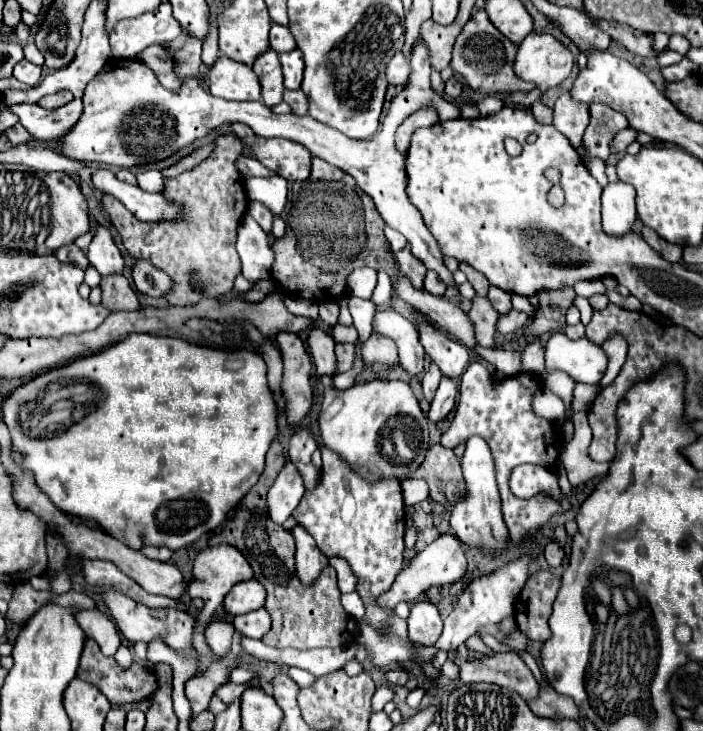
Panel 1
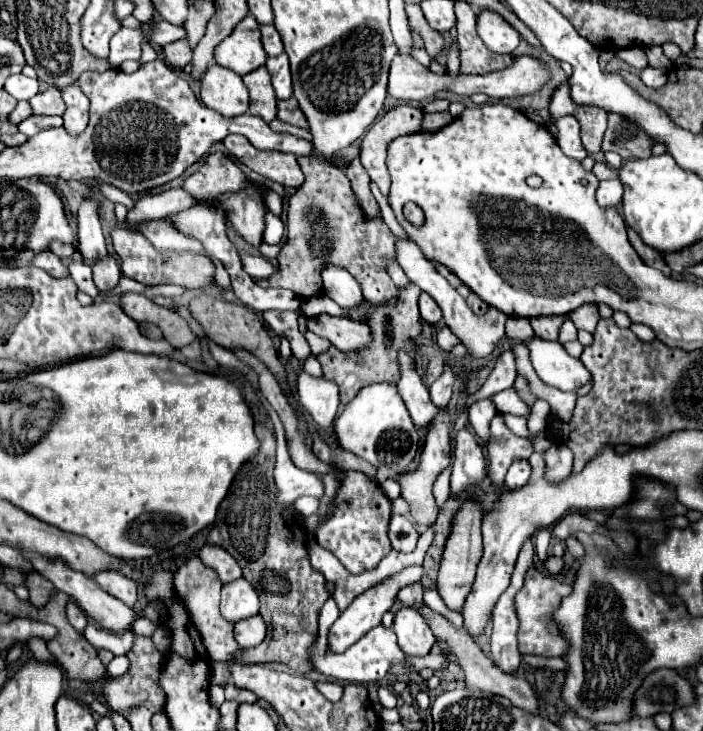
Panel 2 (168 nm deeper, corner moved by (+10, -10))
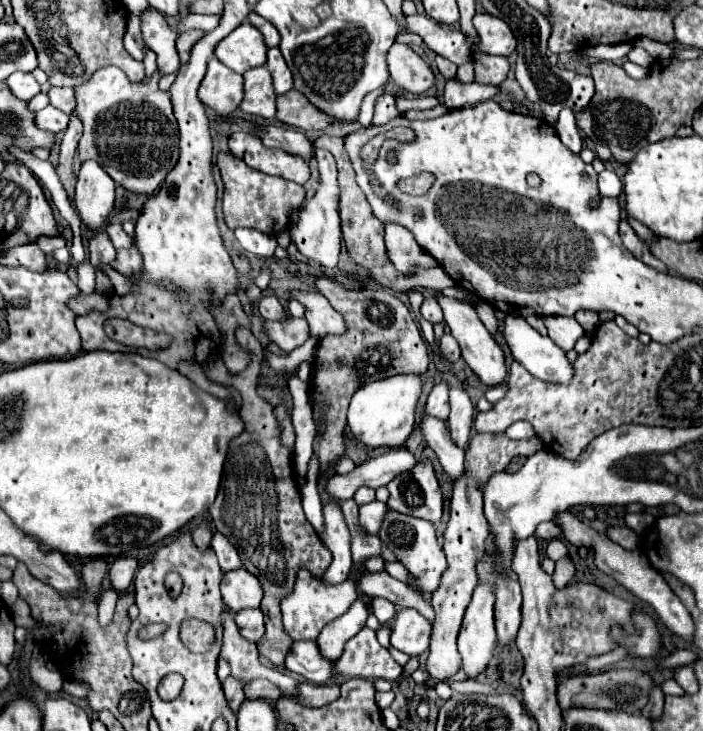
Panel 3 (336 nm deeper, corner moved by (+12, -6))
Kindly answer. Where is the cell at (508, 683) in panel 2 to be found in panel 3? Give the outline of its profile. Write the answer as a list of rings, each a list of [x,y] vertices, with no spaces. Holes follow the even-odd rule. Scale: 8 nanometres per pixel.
[[[364,571],[358,575],[356,585],[368,597],[384,597],[398,607],[414,607],[428,621],[432,621],[432,615],[434,615],[432,605],[424,597],[412,595],[412,591],[408,591],[408,587],[402,581],[390,577],[386,571],[378,571],[378,573]]]

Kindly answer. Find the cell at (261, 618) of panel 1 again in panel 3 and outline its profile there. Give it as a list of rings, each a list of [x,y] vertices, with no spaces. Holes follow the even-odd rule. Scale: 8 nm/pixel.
[[[242,609],[236,611],[234,621],[238,625],[238,631],[242,637],[246,637],[248,641],[260,641],[260,637],[264,635],[264,617],[260,609]]]

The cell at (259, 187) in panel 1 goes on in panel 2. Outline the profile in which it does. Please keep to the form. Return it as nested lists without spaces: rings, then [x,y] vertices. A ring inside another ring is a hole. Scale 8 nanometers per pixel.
[[[266,209],[264,215],[264,243],[280,243],[284,237],[284,223],[278,215],[274,215],[270,209]]]

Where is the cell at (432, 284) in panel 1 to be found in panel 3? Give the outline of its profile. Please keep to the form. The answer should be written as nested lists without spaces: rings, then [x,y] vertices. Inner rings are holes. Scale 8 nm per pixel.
[[[434,297],[424,299],[424,303],[422,303],[422,307],[420,307],[420,313],[422,313],[422,317],[424,317],[426,321],[430,321],[432,325],[444,321],[444,317],[442,317],[442,309],[440,309],[440,305],[438,305],[438,301],[436,301]]]

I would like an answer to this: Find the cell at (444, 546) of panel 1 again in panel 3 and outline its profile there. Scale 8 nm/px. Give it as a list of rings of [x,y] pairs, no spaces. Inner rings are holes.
[[[356,599],[356,603],[352,603],[352,607],[344,615],[328,623],[322,629],[322,635],[316,639],[318,649],[324,655],[324,659],[340,657],[344,643],[352,639],[366,625],[366,619],[368,619],[366,603],[362,599]]]

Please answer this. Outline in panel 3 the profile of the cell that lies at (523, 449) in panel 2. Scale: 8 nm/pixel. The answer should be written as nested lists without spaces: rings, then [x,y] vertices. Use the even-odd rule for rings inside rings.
[[[516,421],[516,423],[512,423],[512,425],[508,427],[506,435],[508,435],[510,439],[530,439],[530,437],[534,437],[534,431],[532,431],[532,425],[530,425],[530,423]]]

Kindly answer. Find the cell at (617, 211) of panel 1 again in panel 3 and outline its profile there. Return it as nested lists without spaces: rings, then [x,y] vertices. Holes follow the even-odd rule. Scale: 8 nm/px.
[[[604,169],[598,175],[598,187],[600,187],[600,195],[604,197],[618,197],[622,193],[622,181],[612,169]]]

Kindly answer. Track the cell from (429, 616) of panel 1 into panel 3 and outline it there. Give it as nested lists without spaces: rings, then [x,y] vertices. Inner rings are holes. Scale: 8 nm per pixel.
[[[400,609],[392,627],[392,647],[414,657],[422,655],[428,649],[432,625],[416,609]]]

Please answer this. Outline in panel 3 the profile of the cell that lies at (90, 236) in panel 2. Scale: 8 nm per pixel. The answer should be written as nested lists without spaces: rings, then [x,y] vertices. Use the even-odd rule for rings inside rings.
[[[96,161],[82,163],[78,171],[74,207],[84,225],[98,229],[108,219],[114,207],[114,191],[116,183]]]

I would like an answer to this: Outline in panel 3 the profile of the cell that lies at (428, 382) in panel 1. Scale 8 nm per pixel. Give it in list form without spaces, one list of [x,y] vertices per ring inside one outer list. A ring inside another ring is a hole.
[[[444,333],[444,337],[440,339],[440,355],[442,355],[448,363],[460,361],[460,347],[458,347],[458,341],[452,339],[450,333]]]

